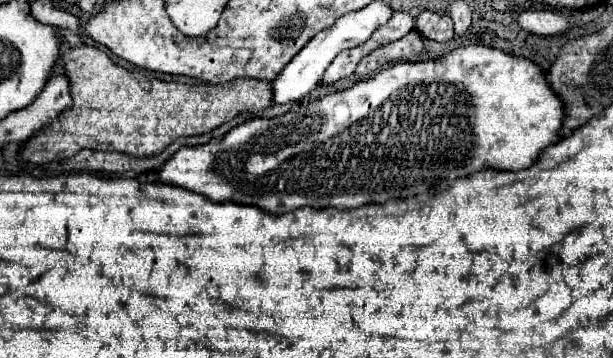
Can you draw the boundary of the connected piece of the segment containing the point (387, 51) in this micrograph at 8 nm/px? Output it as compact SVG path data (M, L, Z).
M413 30L413 32L409 32L407 36L403 36L401 40L383 44L381 48L373 50L371 54L367 54L367 56L357 64L355 74L357 74L357 76L369 76L369 74L373 74L375 70L383 68L383 64L413 60L413 58L421 56L423 50L425 50L423 38L421 38L421 34L419 34L417 30Z

